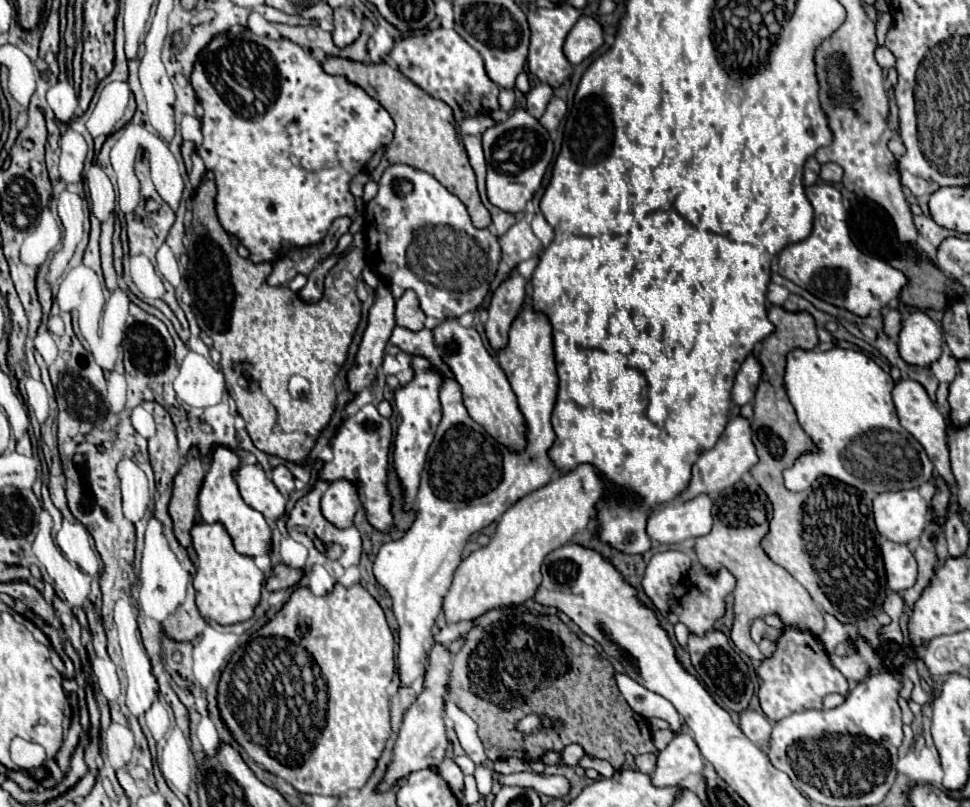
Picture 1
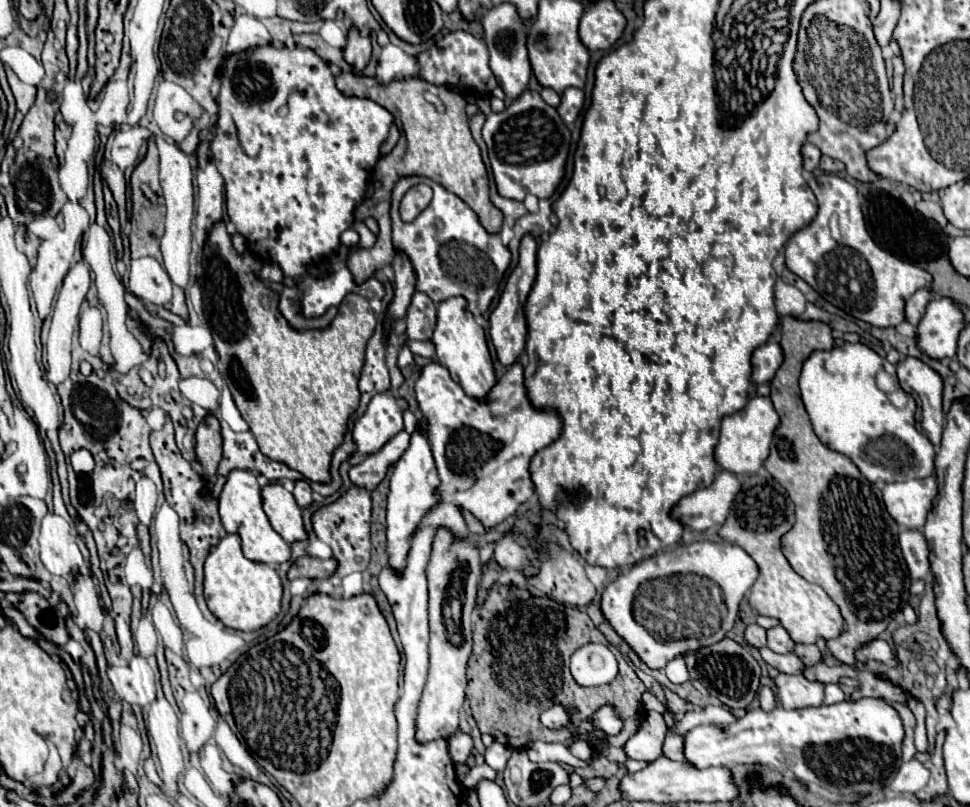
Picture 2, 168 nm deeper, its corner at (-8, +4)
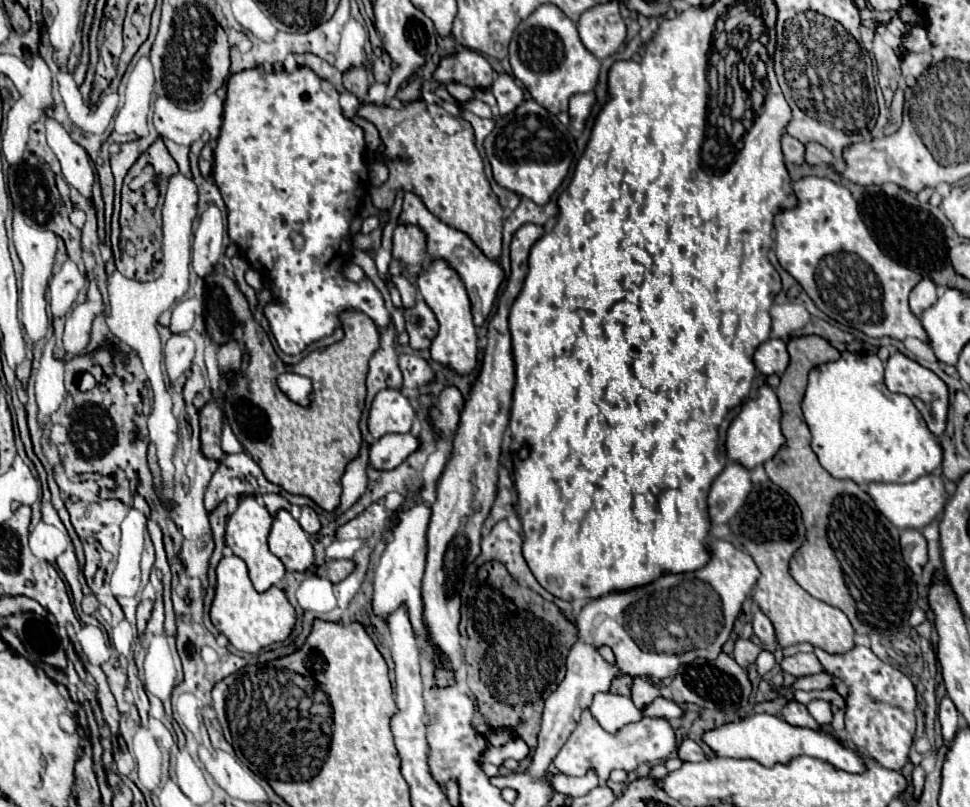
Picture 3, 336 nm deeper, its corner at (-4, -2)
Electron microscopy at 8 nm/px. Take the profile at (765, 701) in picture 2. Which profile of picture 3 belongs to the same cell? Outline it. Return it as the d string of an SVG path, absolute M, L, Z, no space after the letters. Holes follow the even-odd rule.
M760 652L760 656L758 656L758 660L756 660L756 666L758 666L758 676L760 678L764 678L770 670L772 670L772 666L774 666L774 656L772 656L772 652Z

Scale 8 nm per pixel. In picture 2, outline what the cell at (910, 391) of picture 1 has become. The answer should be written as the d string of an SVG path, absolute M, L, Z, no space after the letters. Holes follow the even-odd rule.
M906 356L896 364L898 380L904 392L920 402L920 424L934 446L940 446L944 430L942 412L942 378L936 370L918 358Z

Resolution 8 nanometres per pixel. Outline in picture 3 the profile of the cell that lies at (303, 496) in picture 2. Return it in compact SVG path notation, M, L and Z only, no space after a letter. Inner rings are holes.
M302 506L302 514L300 514L300 526L308 532L308 534L314 534L320 530L320 520L316 516L316 512L310 508L310 506Z

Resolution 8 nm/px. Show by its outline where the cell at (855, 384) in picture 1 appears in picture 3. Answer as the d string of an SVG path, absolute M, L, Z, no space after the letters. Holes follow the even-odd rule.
M842 352L836 362L816 366L810 372L802 412L812 434L812 450L820 464L834 478L850 478L860 488L868 488L872 482L912 482L930 474L942 462L942 448L938 446L936 436L926 428L926 422L912 400L902 394L886 394L884 364L876 354L862 354L860 358L858 354Z

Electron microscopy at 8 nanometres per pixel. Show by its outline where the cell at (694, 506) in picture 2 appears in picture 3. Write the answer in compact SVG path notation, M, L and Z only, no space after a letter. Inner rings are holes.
M728 462L722 474L712 482L708 494L710 522L726 524L744 504L750 490L752 490L750 472L746 468L740 468L740 464Z

